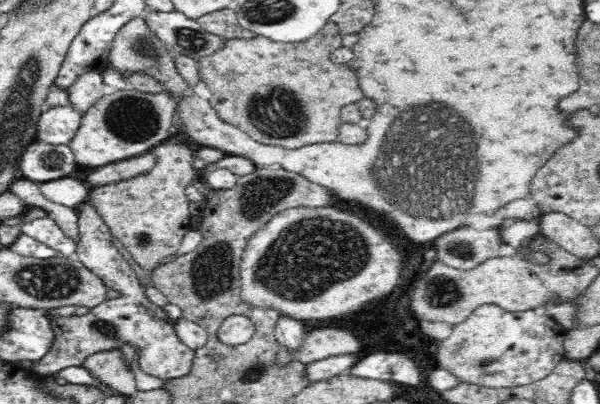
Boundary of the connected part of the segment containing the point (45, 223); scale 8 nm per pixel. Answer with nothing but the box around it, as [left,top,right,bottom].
[21,217,77,256]

